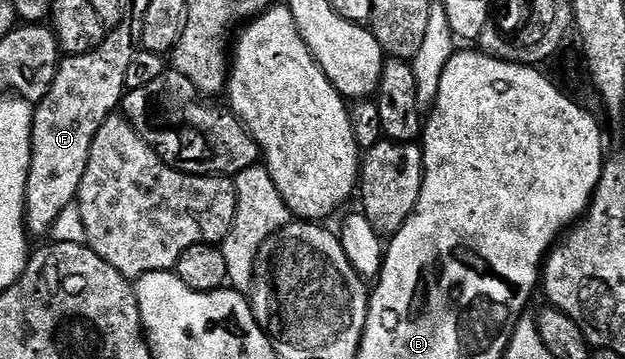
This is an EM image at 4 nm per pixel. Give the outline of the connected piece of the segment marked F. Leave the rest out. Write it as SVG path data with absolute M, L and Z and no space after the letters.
M123 23L107 32L98 49L75 57L66 55L59 60L52 91L37 102L34 111L30 174L26 184L27 234L45 238L56 219L60 219L60 211L75 204L84 167L88 167L92 139L96 139L96 131L121 106L127 92L128 66L141 43L141 26Z

